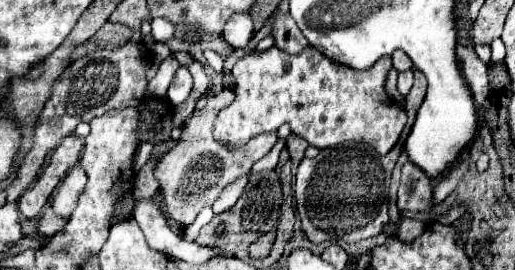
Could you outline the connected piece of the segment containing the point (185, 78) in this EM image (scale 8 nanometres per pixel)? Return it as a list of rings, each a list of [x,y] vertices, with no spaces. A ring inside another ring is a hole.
[[[178,68],[170,88],[168,88],[168,98],[172,104],[182,104],[192,90],[192,76],[188,72],[188,68]]]

